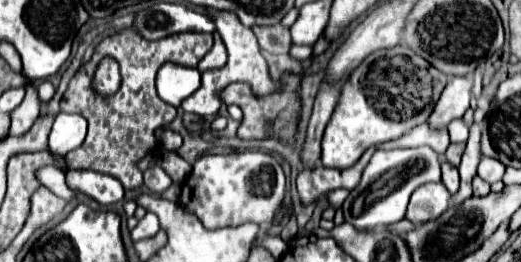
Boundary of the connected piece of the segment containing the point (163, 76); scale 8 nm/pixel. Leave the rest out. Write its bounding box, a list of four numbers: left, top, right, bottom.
[156,62,201,107]

